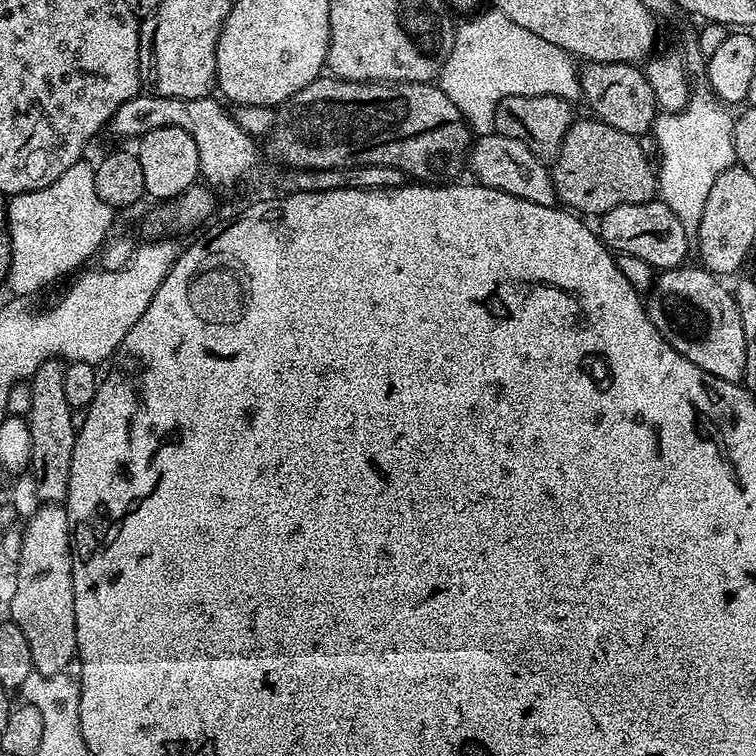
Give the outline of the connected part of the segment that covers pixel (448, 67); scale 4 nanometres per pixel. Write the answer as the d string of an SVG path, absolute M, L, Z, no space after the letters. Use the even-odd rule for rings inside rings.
M487 11L481 16L469 15L465 24L456 24L454 46L438 77L446 98L454 102L457 112L477 137L490 136L496 132L496 106L511 96L557 96L569 102L581 99L580 68L569 52L554 46L554 42L546 42L546 38L538 38L538 34L530 34L530 30L518 26L518 22L510 22L506 14Z

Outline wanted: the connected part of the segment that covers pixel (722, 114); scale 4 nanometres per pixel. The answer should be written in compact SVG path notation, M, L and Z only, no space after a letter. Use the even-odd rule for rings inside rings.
M693 95L688 104L677 112L660 112L656 123L652 125L651 135L656 135L656 144L660 147L658 160L658 196L678 216L678 221L689 232L695 234L698 222L702 222L702 209L706 206L706 197L714 186L714 178L722 174L731 164L737 163L734 142L732 141L733 113L723 103L704 96Z

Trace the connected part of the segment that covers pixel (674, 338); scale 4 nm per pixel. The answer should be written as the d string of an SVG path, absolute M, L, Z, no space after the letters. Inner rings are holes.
M702 266L688 267L665 268L655 277L652 291L646 296L650 322L694 366L731 384L740 384L746 370L746 330L742 330L742 314L738 314L733 289Z

